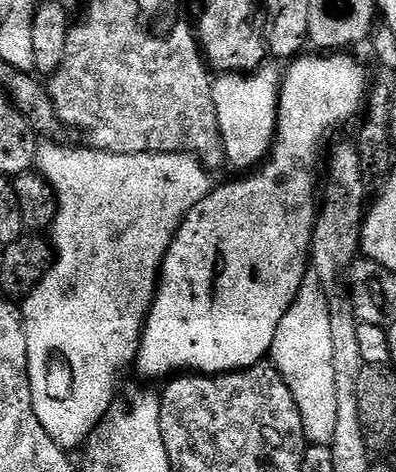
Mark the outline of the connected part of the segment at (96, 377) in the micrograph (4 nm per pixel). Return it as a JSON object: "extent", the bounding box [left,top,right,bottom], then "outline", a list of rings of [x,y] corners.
{"extent":[20,143,212,451],"outline":[[[46,143],[38,146],[38,159],[36,162],[37,172],[48,179],[48,183],[56,191],[58,196],[58,214],[52,226],[52,248],[54,251],[54,263],[50,266],[50,270],[44,275],[44,279],[36,287],[36,291],[32,291],[29,297],[21,302],[20,308],[22,311],[22,322],[26,325],[26,338],[28,339],[28,375],[30,376],[30,386],[32,387],[32,407],[36,411],[36,419],[40,419],[40,427],[44,427],[44,431],[48,431],[48,435],[52,435],[52,439],[60,448],[67,451],[77,450],[79,446],[85,442],[86,438],[90,436],[91,431],[95,429],[104,419],[104,415],[110,410],[111,403],[116,399],[116,392],[114,393],[114,384],[118,381],[118,376],[121,375],[122,369],[126,369],[135,364],[138,356],[138,346],[142,343],[142,331],[146,328],[146,318],[150,315],[150,307],[154,303],[158,282],[160,280],[160,270],[162,267],[162,260],[166,257],[168,247],[172,243],[172,239],[178,233],[179,227],[183,220],[188,215],[188,211],[192,211],[192,207],[196,207],[196,203],[200,203],[200,199],[204,199],[210,194],[212,188],[211,170],[207,169],[205,165],[196,157],[190,156],[188,153],[129,153],[128,155],[120,155],[119,153],[105,153],[103,149],[95,149],[93,147],[81,147],[82,149],[65,149],[62,145],[46,145]]]}

